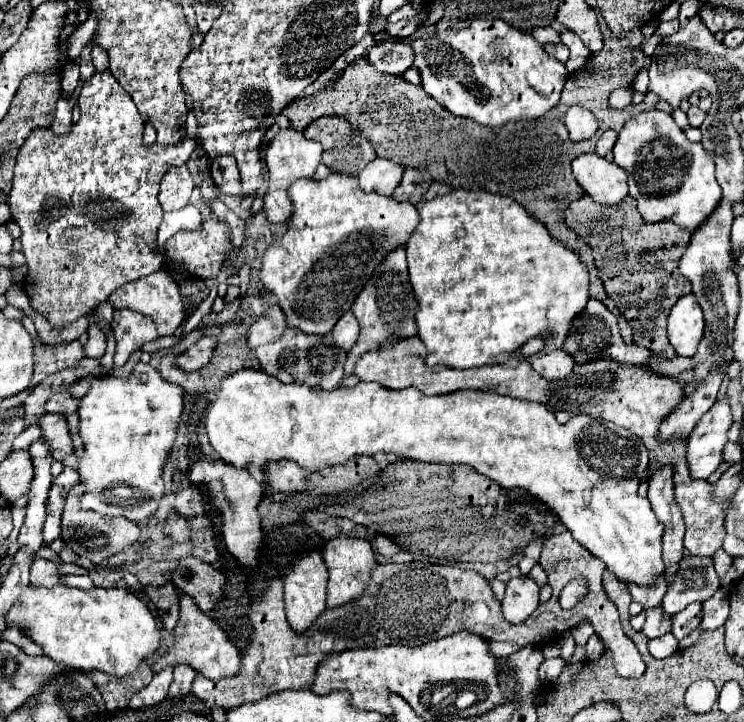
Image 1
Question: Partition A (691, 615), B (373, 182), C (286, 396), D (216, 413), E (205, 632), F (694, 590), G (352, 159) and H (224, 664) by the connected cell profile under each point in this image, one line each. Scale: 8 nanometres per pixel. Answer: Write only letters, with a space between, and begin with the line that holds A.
A
B
C D
E H
F
G

